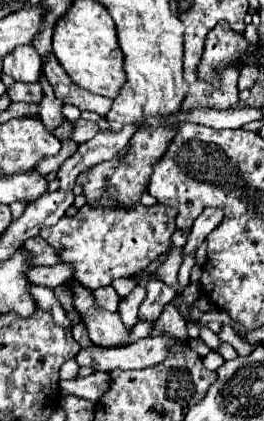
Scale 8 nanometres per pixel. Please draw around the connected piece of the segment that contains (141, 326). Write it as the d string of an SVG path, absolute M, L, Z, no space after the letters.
M139 321L135 327L133 327L133 331L129 333L129 343L135 343L137 339L143 339L149 331L151 331L151 327L153 327L153 323L147 323L147 321Z

